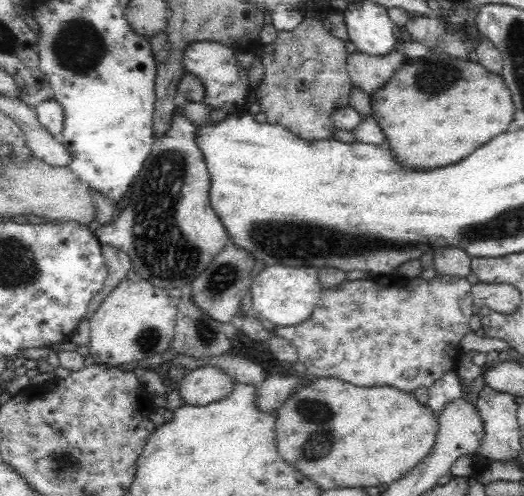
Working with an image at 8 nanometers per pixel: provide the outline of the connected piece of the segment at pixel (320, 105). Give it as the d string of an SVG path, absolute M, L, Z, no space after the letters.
M305 19L288 32L278 32L274 43L262 45L263 77L255 97L260 111L271 125L281 124L307 142L333 139L331 113L337 106L347 106L352 82L345 59L345 42L337 39L321 21Z

